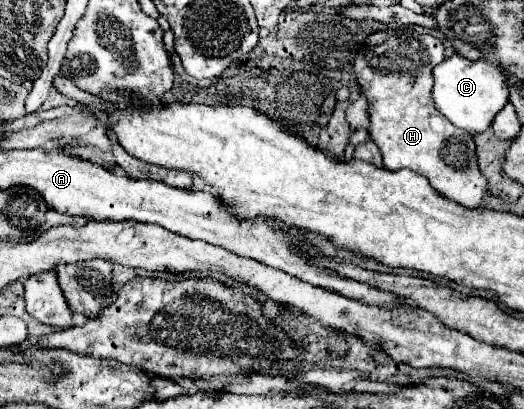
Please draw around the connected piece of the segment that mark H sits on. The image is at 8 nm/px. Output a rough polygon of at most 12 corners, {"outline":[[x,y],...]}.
{"outline":[[370,34],[354,60],[386,170],[466,208],[490,196],[474,138],[432,102],[444,44]]}

